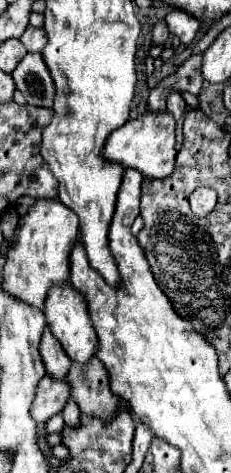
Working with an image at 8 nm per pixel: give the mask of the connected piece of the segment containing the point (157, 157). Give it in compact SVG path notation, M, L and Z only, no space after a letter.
M153 112L139 114L135 120L125 122L117 128L105 142L103 158L109 162L117 162L125 168L135 168L147 178L165 178L173 172L175 164L175 118L165 112L163 116L155 116Z

